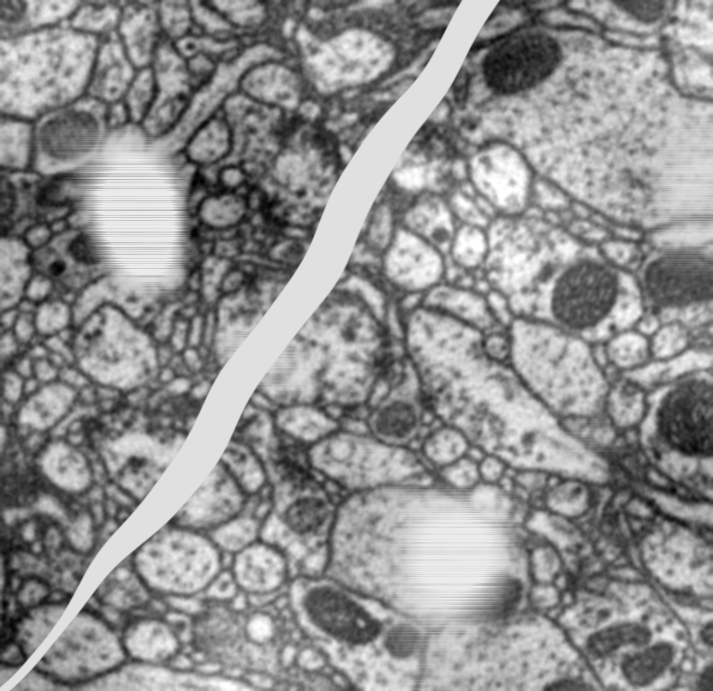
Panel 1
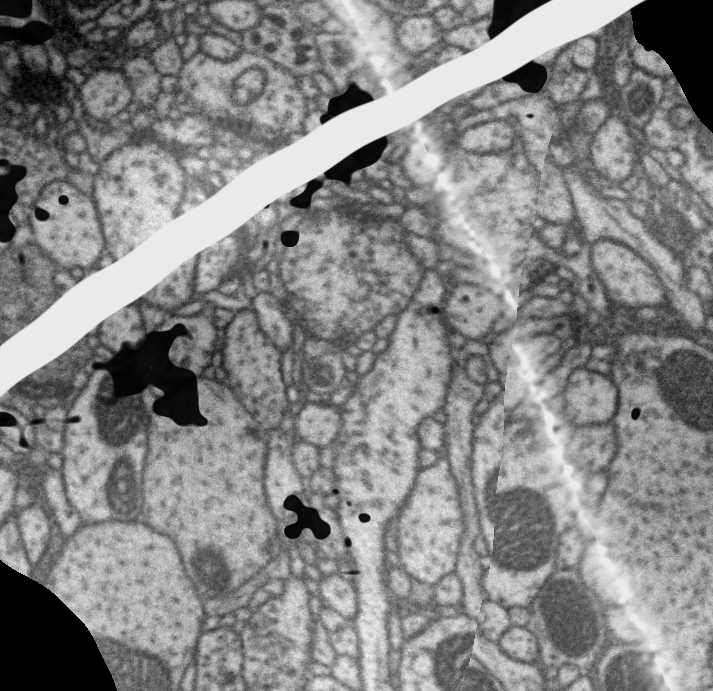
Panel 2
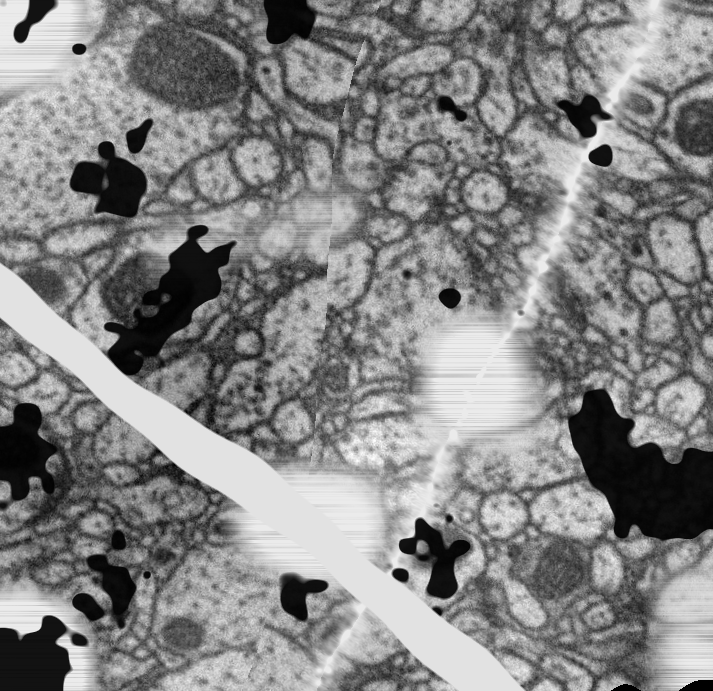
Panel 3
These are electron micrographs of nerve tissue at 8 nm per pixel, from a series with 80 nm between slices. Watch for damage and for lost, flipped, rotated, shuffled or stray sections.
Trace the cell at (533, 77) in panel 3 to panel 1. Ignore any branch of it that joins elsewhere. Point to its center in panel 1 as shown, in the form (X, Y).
(141, 93)

